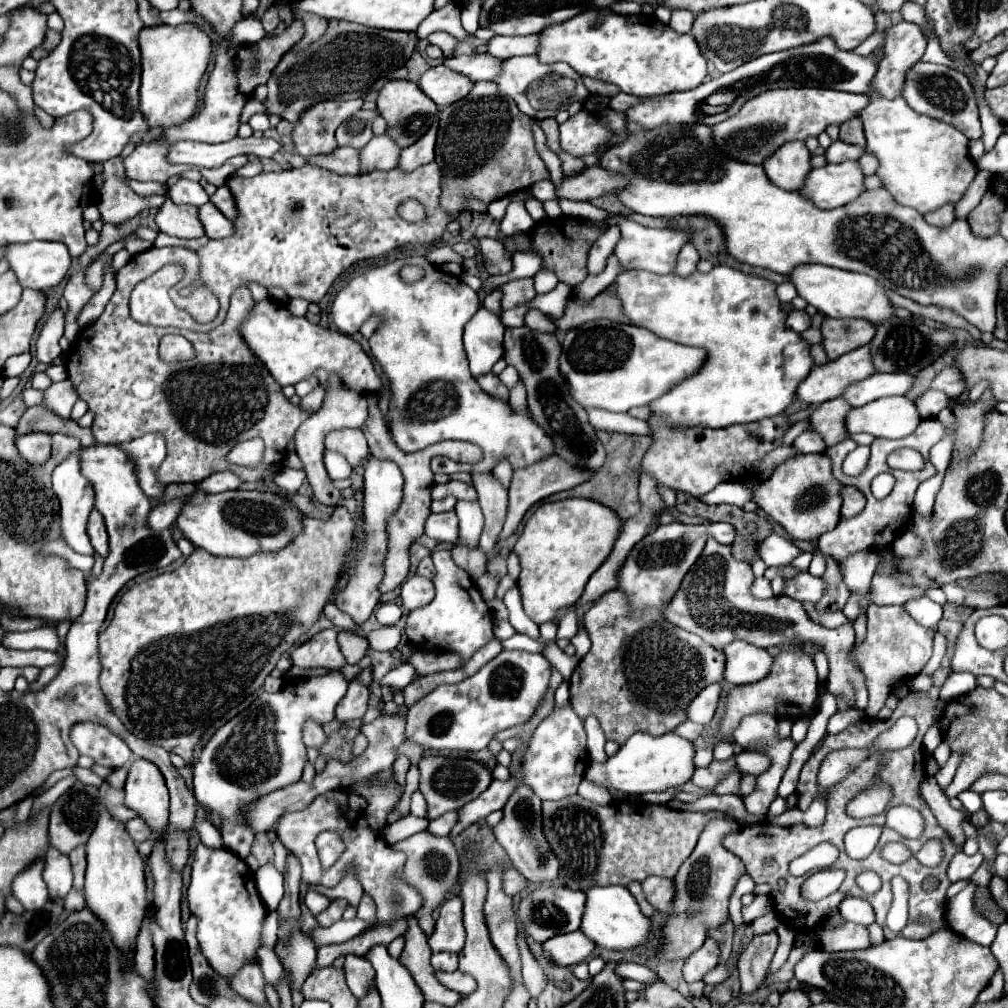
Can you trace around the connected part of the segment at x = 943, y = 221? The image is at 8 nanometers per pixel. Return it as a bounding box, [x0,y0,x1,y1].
[925,204,955,228]

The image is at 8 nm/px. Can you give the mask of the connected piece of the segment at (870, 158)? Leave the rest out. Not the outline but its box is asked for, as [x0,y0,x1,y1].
[859,153,879,176]

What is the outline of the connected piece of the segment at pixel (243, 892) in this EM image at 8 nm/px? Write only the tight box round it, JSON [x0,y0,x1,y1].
[187,844,267,984]

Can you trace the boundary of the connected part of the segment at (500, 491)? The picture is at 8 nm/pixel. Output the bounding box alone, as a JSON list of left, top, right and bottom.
[471,474,507,554]

